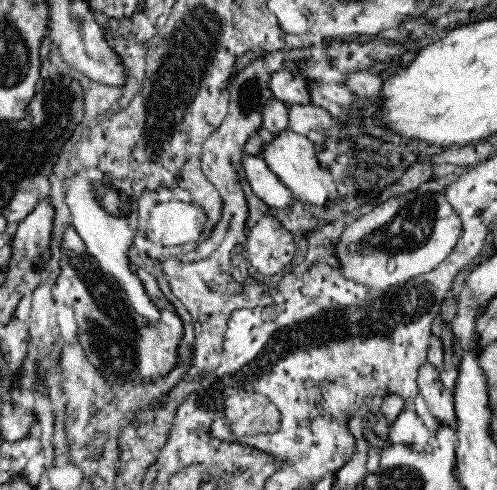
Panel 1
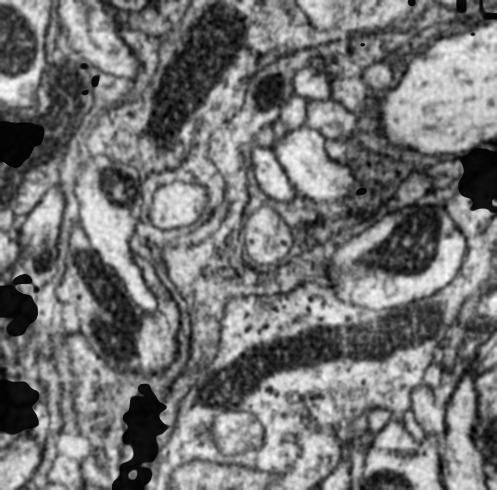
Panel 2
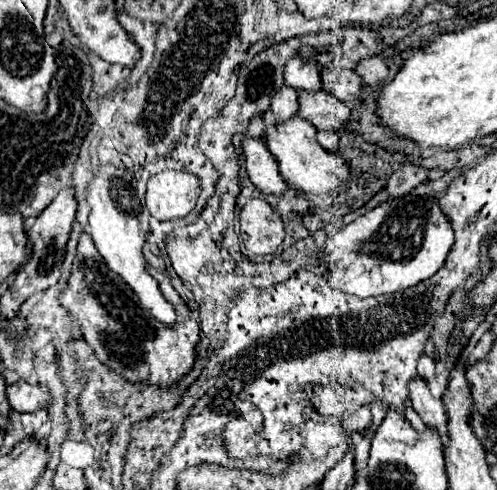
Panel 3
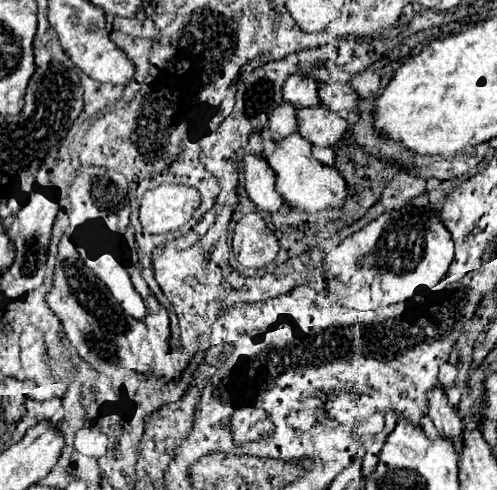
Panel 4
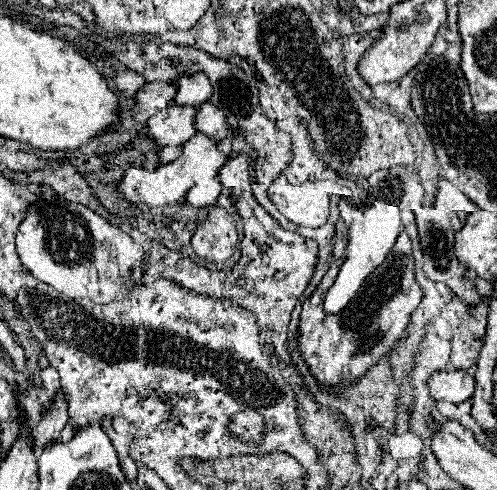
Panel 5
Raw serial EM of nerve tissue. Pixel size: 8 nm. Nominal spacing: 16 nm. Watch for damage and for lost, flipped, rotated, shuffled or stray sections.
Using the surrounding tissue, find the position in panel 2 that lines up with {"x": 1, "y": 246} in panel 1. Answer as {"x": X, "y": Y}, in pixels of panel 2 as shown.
{"x": 7, "y": 243}

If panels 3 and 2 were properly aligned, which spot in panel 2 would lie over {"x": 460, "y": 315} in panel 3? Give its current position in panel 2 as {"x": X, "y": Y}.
{"x": 474, "y": 324}

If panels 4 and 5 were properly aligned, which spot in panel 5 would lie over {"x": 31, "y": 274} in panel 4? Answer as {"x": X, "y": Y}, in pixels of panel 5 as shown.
{"x": 438, "y": 268}

